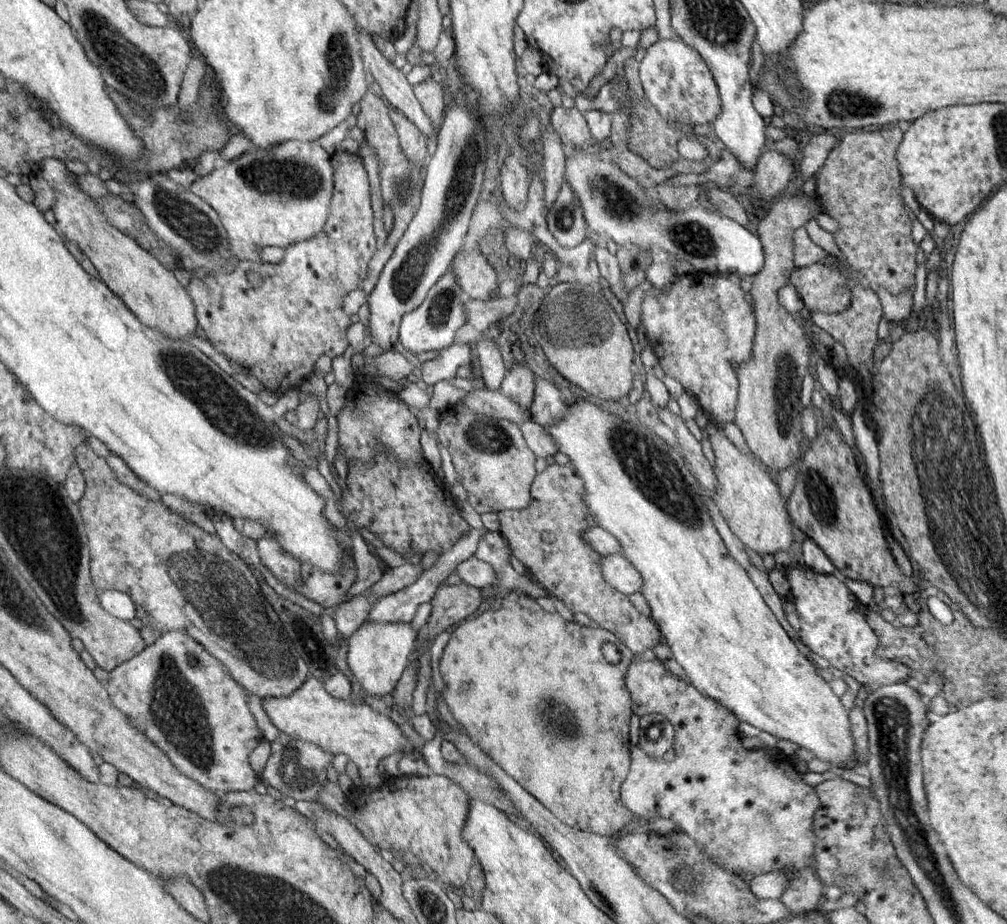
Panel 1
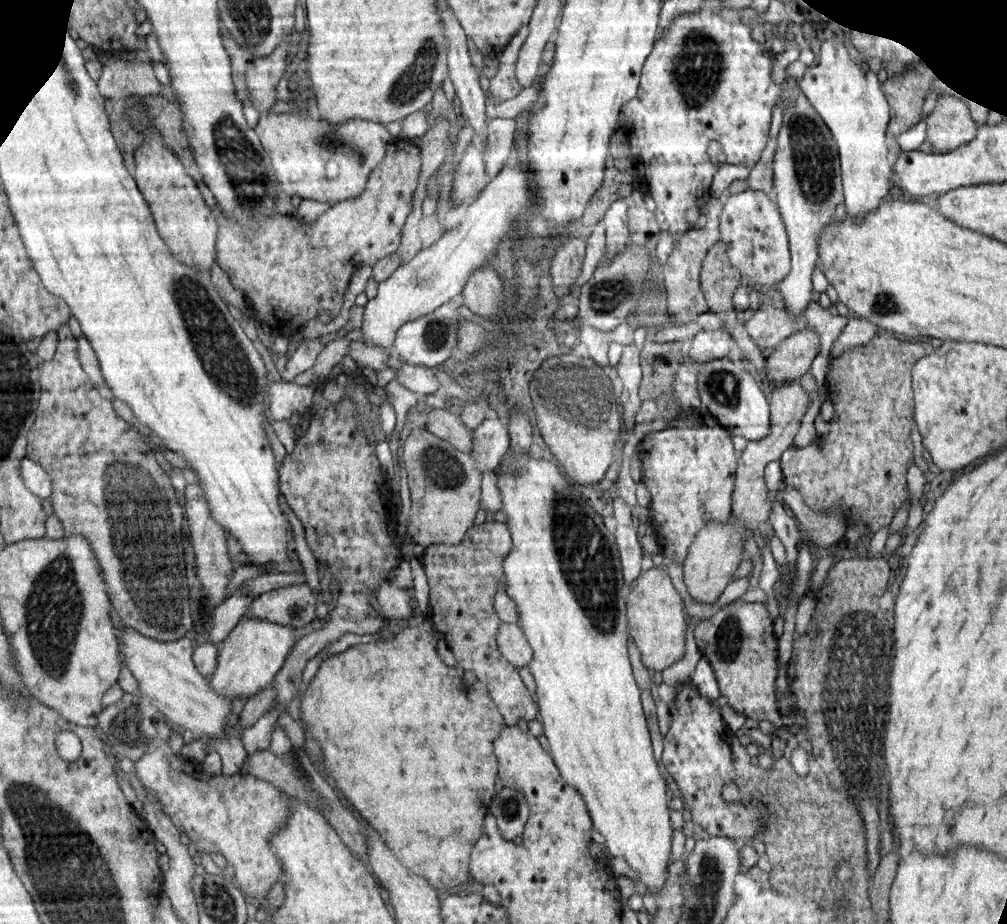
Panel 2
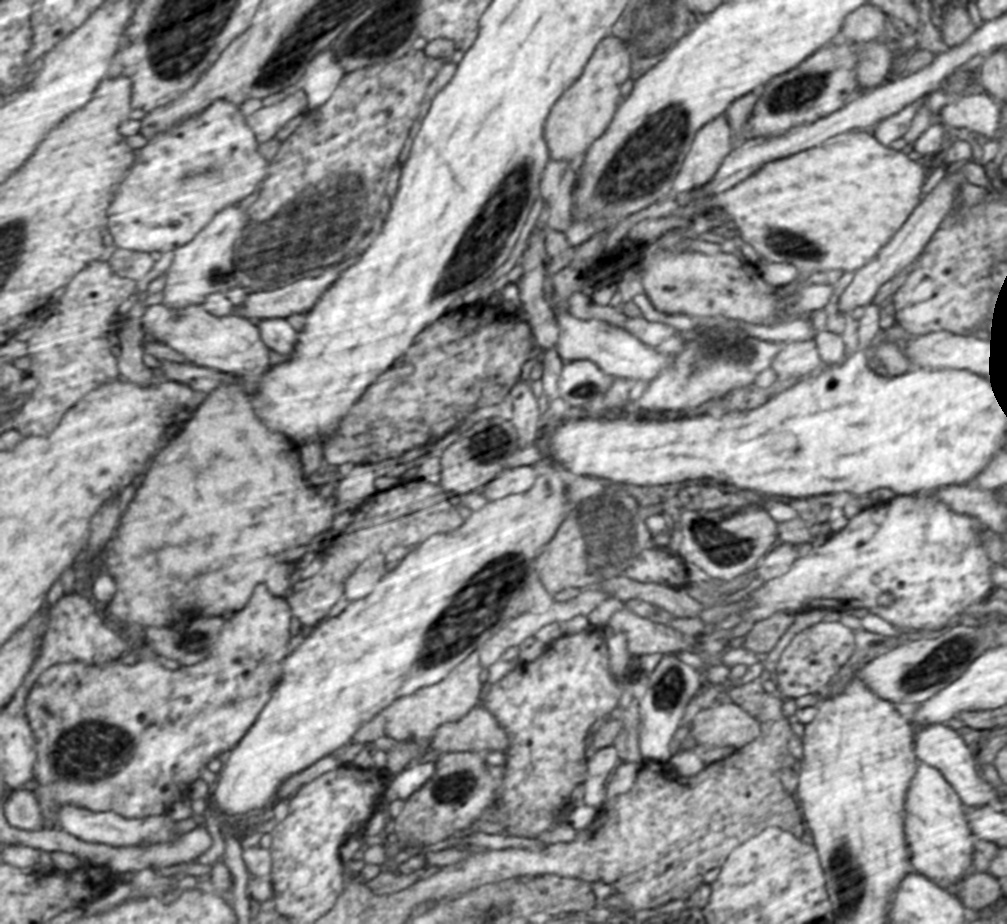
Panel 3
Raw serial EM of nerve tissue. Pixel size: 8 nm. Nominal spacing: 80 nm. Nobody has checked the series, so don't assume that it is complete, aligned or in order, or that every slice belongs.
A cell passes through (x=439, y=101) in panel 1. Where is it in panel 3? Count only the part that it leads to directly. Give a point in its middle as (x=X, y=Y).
(x=797, y=358)

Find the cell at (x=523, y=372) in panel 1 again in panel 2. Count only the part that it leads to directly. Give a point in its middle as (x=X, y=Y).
(x=490, y=443)

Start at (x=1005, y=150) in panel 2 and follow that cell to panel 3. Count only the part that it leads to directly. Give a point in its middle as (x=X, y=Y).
(x=938, y=747)

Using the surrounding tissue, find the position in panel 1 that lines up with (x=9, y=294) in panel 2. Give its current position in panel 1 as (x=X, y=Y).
(x=21, y=441)

